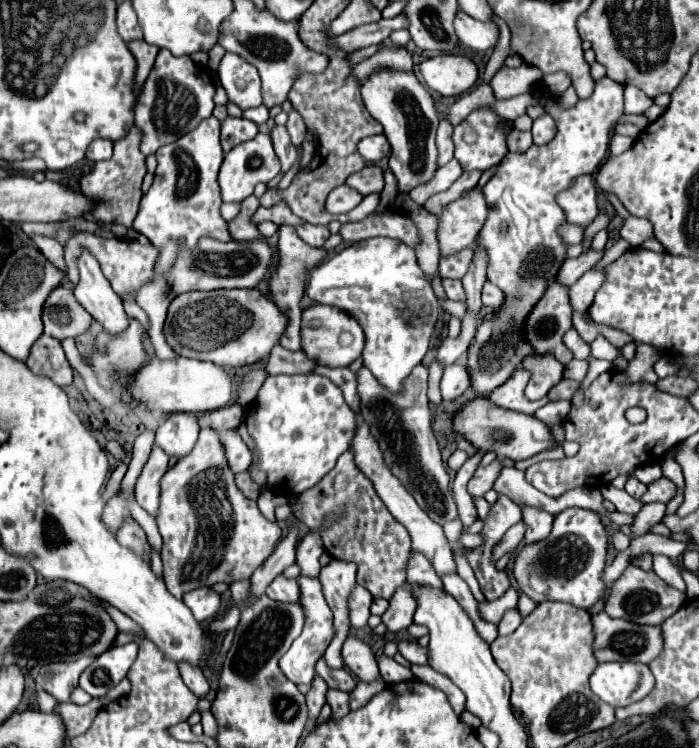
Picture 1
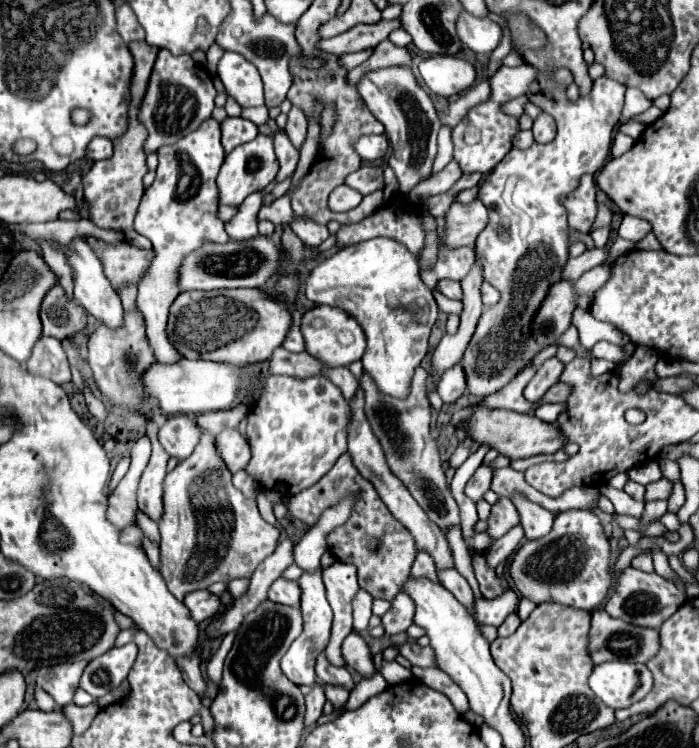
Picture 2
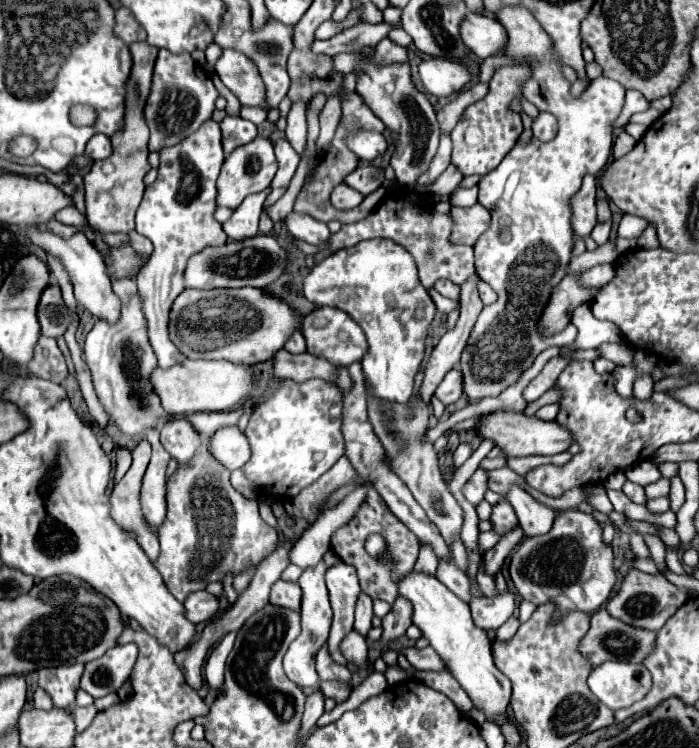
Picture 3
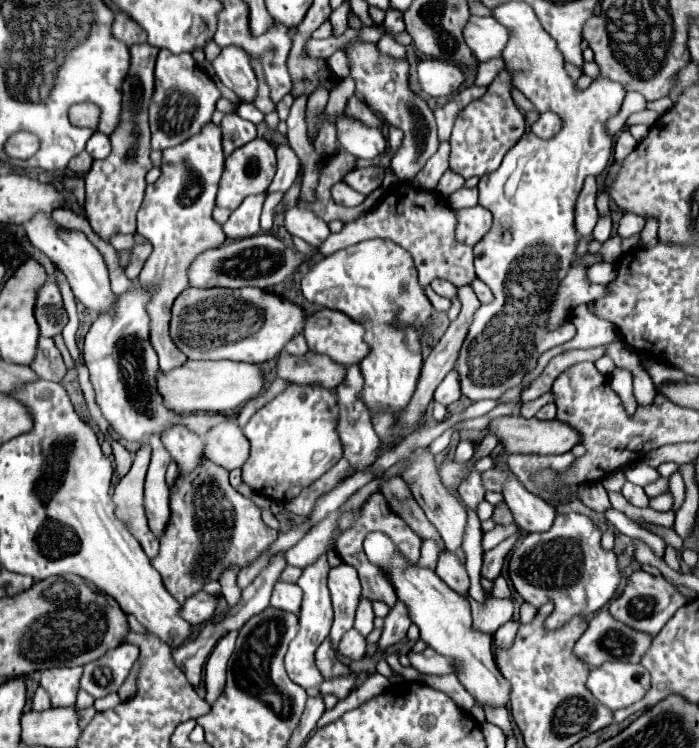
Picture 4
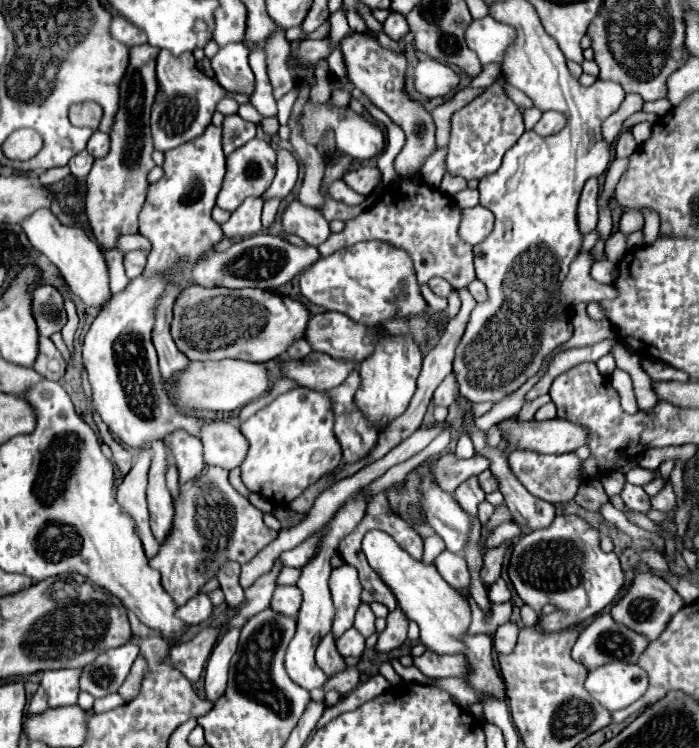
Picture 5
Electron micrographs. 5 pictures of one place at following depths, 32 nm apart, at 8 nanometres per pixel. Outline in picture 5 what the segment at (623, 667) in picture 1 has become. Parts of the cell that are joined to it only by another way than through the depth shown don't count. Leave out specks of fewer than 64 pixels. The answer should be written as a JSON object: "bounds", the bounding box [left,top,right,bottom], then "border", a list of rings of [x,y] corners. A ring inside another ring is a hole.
{"bounds":[586,664,648,712],"border":[[[604,664],[586,678],[588,694],[606,710],[614,712],[636,702],[648,688],[648,676],[636,664]]]}

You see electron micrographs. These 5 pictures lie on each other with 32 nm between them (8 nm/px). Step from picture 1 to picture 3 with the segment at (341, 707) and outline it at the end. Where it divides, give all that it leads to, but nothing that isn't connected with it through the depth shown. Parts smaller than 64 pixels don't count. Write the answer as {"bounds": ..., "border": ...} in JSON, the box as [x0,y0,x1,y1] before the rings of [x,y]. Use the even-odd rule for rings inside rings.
{"bounds":[320,680,352,702],"border":[[[330,680],[330,682],[320,682],[320,692],[324,694],[324,696],[330,696],[330,698],[334,698],[336,702],[344,702],[346,698],[348,698],[348,694],[350,694],[350,690],[352,690],[352,686],[348,684],[348,682],[340,682],[340,680]]]}

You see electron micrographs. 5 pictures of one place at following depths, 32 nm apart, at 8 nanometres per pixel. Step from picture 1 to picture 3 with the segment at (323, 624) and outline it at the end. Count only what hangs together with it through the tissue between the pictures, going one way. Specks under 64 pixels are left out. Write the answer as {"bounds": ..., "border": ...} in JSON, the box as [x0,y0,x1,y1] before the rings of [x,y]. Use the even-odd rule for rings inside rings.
{"bounds":[284,562,332,688],"border":[[[324,562],[316,564],[314,568],[306,568],[302,572],[302,576],[298,578],[298,584],[302,588],[302,632],[300,636],[290,644],[286,656],[284,656],[284,672],[286,676],[306,688],[318,688],[320,684],[320,676],[316,676],[316,668],[314,668],[314,656],[318,652],[318,648],[326,642],[328,632],[330,632],[330,624],[332,624],[332,608],[330,608],[330,600],[328,600],[328,588],[324,584],[324,572],[328,570],[328,566]]]}

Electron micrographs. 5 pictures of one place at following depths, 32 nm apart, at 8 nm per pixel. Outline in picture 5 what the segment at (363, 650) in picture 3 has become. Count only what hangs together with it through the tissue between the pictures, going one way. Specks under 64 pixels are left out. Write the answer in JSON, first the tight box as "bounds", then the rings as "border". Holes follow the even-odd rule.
{"bounds":[336,628,364,656],"border":[[[350,628],[336,640],[336,648],[342,656],[362,656],[364,636],[360,636],[360,632],[356,632],[356,628]]]}

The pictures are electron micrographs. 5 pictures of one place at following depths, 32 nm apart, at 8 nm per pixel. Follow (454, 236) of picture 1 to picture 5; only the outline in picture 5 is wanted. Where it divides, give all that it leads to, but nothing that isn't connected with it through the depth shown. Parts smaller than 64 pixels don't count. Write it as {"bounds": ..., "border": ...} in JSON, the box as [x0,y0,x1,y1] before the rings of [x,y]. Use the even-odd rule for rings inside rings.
{"bounds":[460,204,494,244],"border":[[[480,204],[474,208],[466,208],[462,212],[460,238],[466,240],[468,244],[480,244],[480,240],[484,240],[488,232],[492,232],[492,224],[494,224],[494,216],[488,208]]]}

